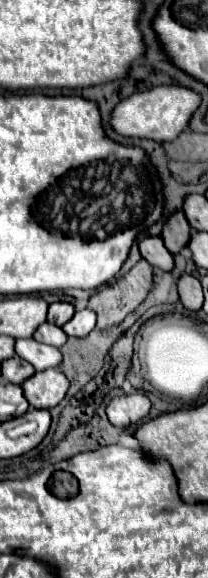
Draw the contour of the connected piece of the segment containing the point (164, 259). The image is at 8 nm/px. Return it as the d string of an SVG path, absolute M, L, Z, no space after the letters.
M145 236L139 240L139 252L141 256L153 266L153 268L161 268L165 272L173 270L173 256L169 254L169 250L165 248L163 240L159 236Z

